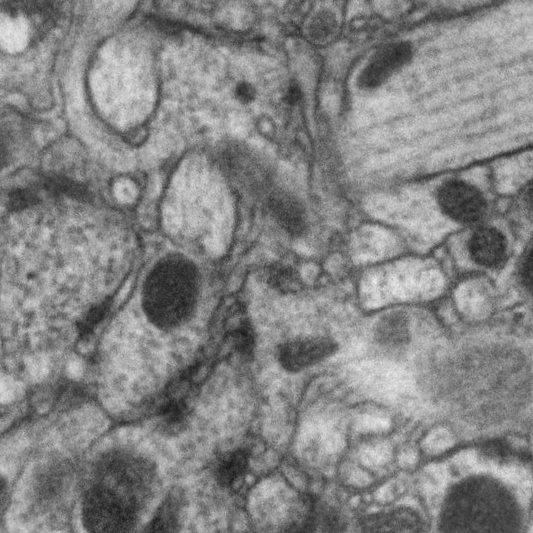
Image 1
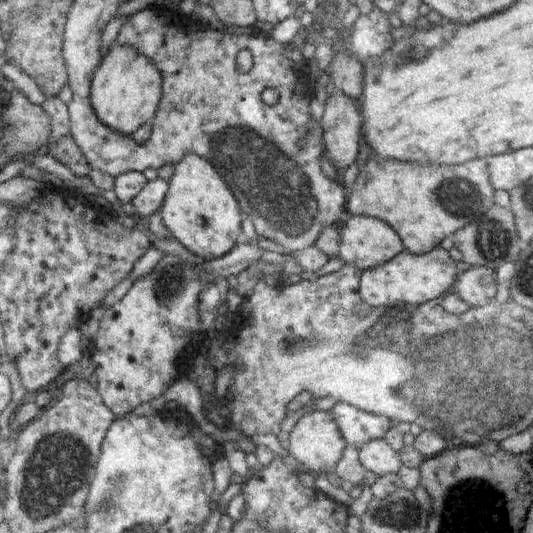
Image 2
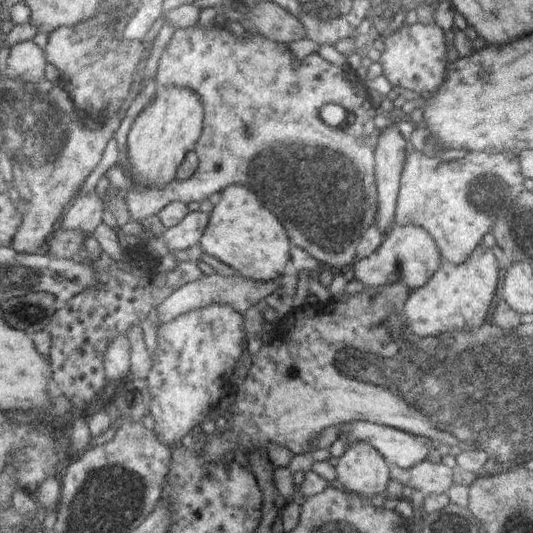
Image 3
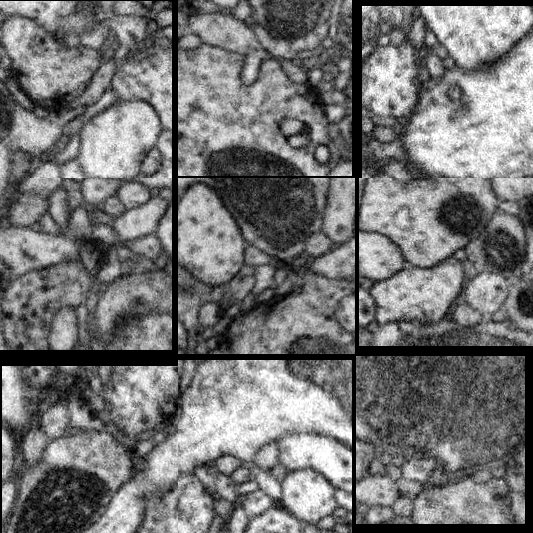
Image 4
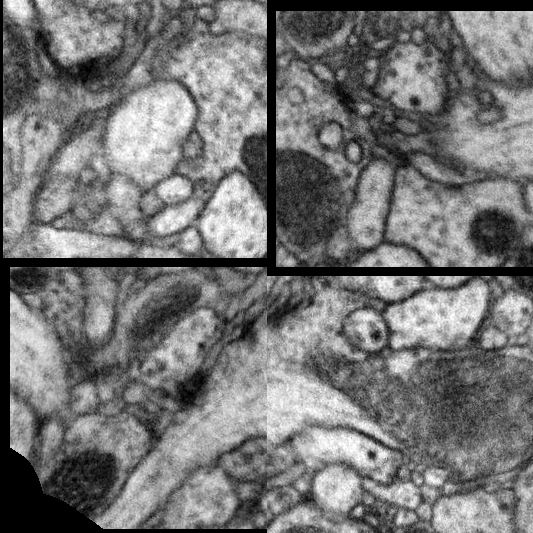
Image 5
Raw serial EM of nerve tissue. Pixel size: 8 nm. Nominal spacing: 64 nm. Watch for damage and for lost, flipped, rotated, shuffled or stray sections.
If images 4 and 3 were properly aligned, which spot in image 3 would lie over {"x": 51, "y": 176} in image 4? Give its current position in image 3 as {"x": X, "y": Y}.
{"x": 97, "y": 197}

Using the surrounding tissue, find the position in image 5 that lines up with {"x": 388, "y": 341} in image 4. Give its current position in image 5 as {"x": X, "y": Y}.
{"x": 403, "y": 366}

